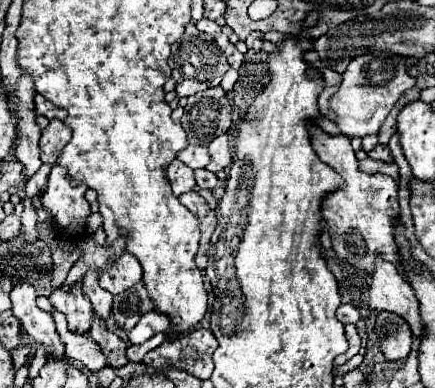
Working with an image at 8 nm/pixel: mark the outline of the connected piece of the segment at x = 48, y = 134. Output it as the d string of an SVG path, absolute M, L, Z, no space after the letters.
M51 120L41 134L41 160L55 164L61 148L69 142L71 128L61 120Z

